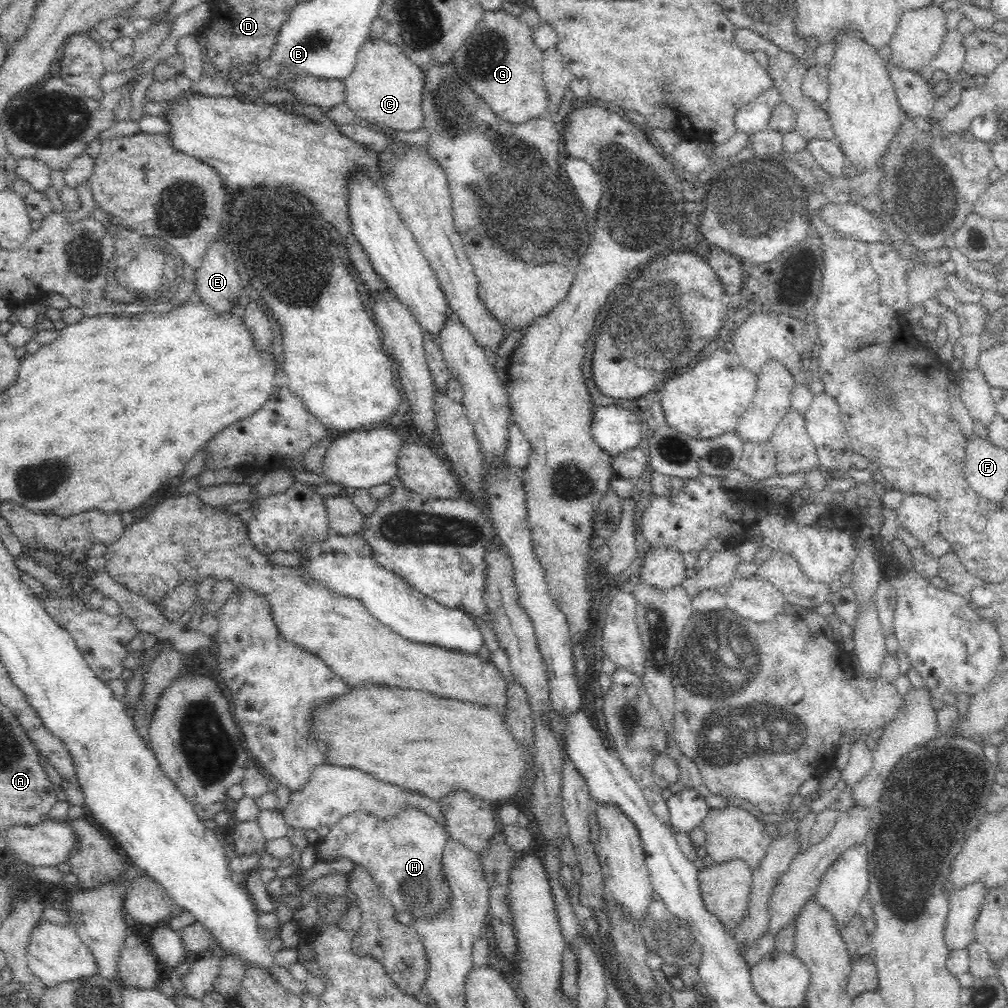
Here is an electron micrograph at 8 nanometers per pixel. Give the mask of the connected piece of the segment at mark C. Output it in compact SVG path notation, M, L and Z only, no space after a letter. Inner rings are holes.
M367 39L361 46L353 71L343 80L346 85L345 103L360 118L390 130L422 130L425 114L422 101L426 75L394 45Z

